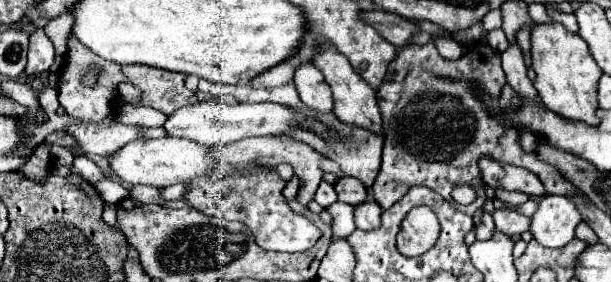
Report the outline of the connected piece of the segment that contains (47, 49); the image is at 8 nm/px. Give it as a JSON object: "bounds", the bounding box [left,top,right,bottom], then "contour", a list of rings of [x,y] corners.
{"bounds":[25,29,55,77],"contour":[[[43,29],[33,31],[31,35],[31,45],[29,45],[29,61],[25,67],[25,73],[29,77],[45,73],[53,67],[55,63],[55,47],[49,41],[49,37],[45,35]]]}

